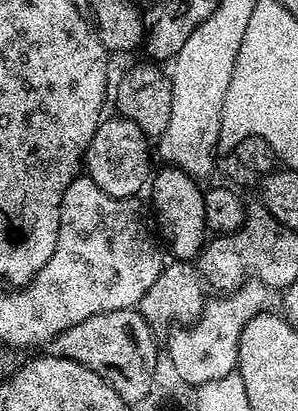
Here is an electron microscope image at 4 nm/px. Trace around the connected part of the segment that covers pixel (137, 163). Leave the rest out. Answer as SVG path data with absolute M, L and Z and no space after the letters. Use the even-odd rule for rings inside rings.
M106 118L99 123L92 142L86 147L84 172L92 182L96 182L96 186L100 186L100 190L104 190L104 194L110 194L117 200L130 200L145 184L147 187L151 179L152 148L151 145L150 148L146 145L149 144L148 137L134 122L121 118L113 119Z

